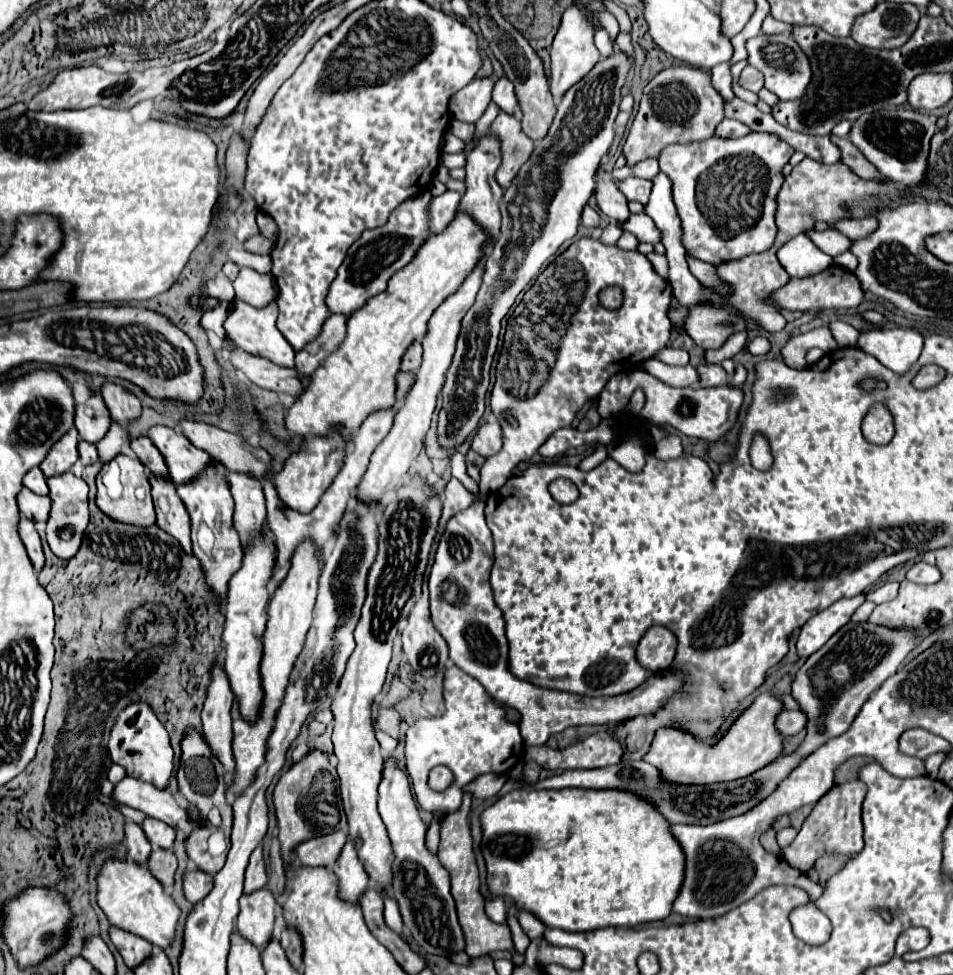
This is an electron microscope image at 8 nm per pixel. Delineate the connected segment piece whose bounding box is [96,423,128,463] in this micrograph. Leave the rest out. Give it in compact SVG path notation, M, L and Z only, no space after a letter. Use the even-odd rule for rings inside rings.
M112 423L108 435L106 435L100 443L96 443L98 453L100 453L100 459L102 459L104 463L108 463L110 459L114 459L118 453L122 453L122 447L126 445L126 441L128 441L126 429Z

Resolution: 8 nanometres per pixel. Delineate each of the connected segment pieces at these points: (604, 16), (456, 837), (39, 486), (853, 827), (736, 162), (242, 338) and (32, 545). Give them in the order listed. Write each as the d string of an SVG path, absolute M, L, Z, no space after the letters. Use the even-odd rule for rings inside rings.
M596 11L596 17L600 19L600 25L608 29L608 33L612 35L612 41L616 41L616 35L618 35L618 31L620 31L616 17L614 17L612 13L608 13L608 11Z
M464 795L462 807L452 815L444 815L444 819L440 821L440 847L438 847L438 859L444 865L444 869L448 869L448 873L450 873L452 897L456 901L456 913L460 917L460 925L464 929L464 939L466 939L464 951L470 957L480 957L484 953L492 953L492 951L500 951L500 949L514 953L516 949L512 945L512 935L510 935L508 925L494 923L484 913L484 897L480 893L480 875L478 875L474 851L472 851L468 811L470 811L470 797Z
M38 467L30 469L30 471L24 475L24 487L32 489L32 493L36 493L36 495L48 495L46 477L44 477L44 473L42 473Z
M850 781L842 783L836 789L828 791L812 809L812 813L804 820L800 832L798 832L794 843L784 849L784 859L800 869L808 871L818 857L826 853L838 853L838 855L856 855L862 851L864 841L862 841L862 801L866 797L868 787L862 781Z
M748 133L746 137L740 137L740 139L720 139L720 137L710 137L706 141L698 141L698 143L688 143L688 145L670 145L662 151L660 155L660 171L664 171L670 181L672 181L672 195L674 195L674 203L676 203L676 209L678 209L678 215L682 219L682 243L686 247L688 253L692 253L696 259L702 259L702 261L708 261L712 265L718 265L720 261L730 261L730 259L738 259L738 257L744 257L744 255L750 255L750 253L760 253L760 251L766 251L770 247L770 241L776 237L776 223L774 223L774 213L776 213L776 195L782 187L782 181L784 181L784 175L782 175L782 167L790 161L794 149L784 143L778 135L774 133Z
M234 299L234 311L230 313L228 321L224 323L228 337L244 351L256 355L256 357L264 357L272 363L284 365L284 367L292 367L294 365L294 349L292 345L284 339L284 335L278 331L276 327L276 317L278 317L278 305L276 301L272 301L272 305L264 307L264 309L252 309L250 305Z
M20 517L20 525L18 525L18 533L20 533L20 539L24 541L26 545L26 551L28 551L28 557L34 565L36 571L40 571L44 567L44 553L42 553L42 545L40 545L40 537L34 529L34 521L26 519L26 517Z

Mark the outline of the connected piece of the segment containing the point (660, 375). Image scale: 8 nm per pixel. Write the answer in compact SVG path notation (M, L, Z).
M656 358L648 361L651 362L651 375L667 385L684 388L696 385L696 381L698 381L698 373L690 364L682 367L672 367L658 361Z

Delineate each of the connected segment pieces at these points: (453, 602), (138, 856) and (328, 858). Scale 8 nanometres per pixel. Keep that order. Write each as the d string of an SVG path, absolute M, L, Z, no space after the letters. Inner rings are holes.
M476 501L472 507L468 507L462 513L456 513L452 521L448 521L448 527L444 535L440 537L438 551L434 557L434 565L428 577L428 587L430 587L430 613L432 613L432 623L436 631L446 639L450 647L450 659L454 661L456 667L460 667L464 673L480 681L480 685L498 699L500 703L506 703L522 713L520 721L520 733L526 745L544 745L552 733L560 733L566 727L572 725L606 725L614 721L624 721L632 719L636 715L650 715L658 709L662 709L672 695L676 695L684 687L684 671L670 671L662 675L652 675L644 685L622 693L614 697L584 697L584 695L574 695L566 691L552 691L544 687L536 687L528 681L516 679L508 671L508 641L504 633L504 617L498 605L494 603L492 597L492 587L490 587L490 569L494 562L494 544L490 529L486 527L484 521L484 501Z
M126 821L124 823L124 835L126 835L126 849L128 849L128 855L136 861L136 863L146 863L148 861L148 855L152 851L152 845L150 841L144 837L144 831L140 825L132 823L132 821Z
M334 831L324 837L302 841L300 845L296 845L294 855L302 865L308 865L308 867L316 867L316 865L332 867L344 843L346 843L346 835L342 831Z

